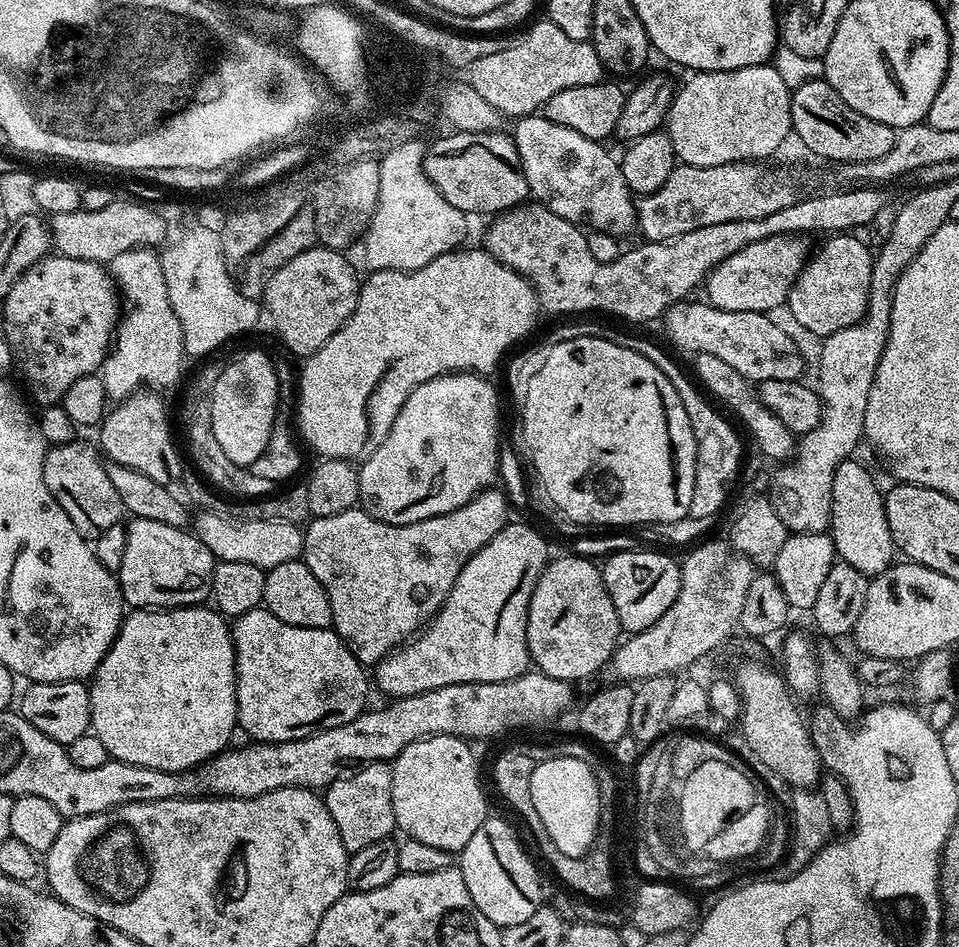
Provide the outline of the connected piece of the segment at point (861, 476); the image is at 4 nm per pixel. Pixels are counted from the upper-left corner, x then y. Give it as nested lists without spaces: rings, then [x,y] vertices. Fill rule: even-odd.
[[[856,458],[842,461],[838,470],[834,470],[830,525],[832,545],[843,563],[854,566],[854,570],[869,578],[891,568],[894,563],[894,545],[884,513],[884,498],[885,493],[882,488],[880,492],[875,478],[868,473],[867,466],[859,464]]]

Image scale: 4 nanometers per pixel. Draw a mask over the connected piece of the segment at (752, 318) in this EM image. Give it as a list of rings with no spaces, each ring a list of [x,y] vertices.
[[[681,302],[672,305],[666,313],[668,320],[668,336],[680,348],[685,348],[689,354],[705,352],[714,354],[714,358],[722,358],[726,366],[734,366],[738,374],[742,374],[749,382],[761,380],[799,380],[805,374],[804,356],[800,353],[798,345],[792,341],[792,336],[784,328],[779,328],[772,321],[771,315],[763,312],[747,312],[746,310],[722,310],[713,304],[701,302],[701,304],[688,304],[692,302]]]

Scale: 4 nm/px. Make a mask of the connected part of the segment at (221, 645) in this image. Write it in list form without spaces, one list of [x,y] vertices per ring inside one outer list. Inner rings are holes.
[[[189,604],[187,608],[138,608],[129,611],[120,621],[120,629],[110,650],[102,658],[96,673],[90,677],[88,693],[92,707],[91,731],[102,742],[102,746],[106,746],[111,759],[163,772],[187,773],[189,770],[199,769],[205,762],[220,755],[229,747],[230,730],[238,723],[236,719],[236,651],[229,621],[215,607],[199,604]]]

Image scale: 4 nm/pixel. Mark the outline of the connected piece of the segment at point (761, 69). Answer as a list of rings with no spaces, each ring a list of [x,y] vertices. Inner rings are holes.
[[[771,63],[755,64],[738,70],[692,72],[684,85],[675,89],[668,111],[666,131],[680,164],[705,168],[723,164],[739,164],[742,160],[764,162],[784,143],[792,131],[792,93],[790,84]]]

